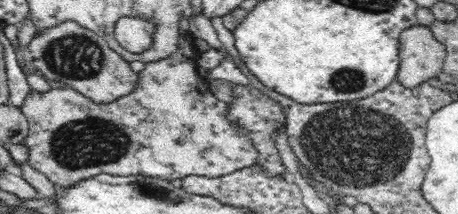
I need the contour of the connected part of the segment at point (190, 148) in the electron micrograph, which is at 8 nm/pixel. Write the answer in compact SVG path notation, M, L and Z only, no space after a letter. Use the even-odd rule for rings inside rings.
M181 38L181 46L183 50L179 50L171 58L147 64L145 70L139 72L139 86L135 88L135 92L111 104L97 104L91 98L85 98L85 94L75 88L51 86L51 90L47 92L29 88L29 94L21 106L23 116L27 116L29 120L29 130L27 138L23 138L21 144L29 152L29 164L33 166L33 170L45 174L59 188L69 188L79 186L79 182L95 178L99 174L121 178L159 178L171 184L173 180L187 180L191 176L225 178L229 174L235 174L237 170L251 168L255 164L255 150L225 120L227 104L219 102L215 94L209 92L209 80L201 80L197 76L199 52L195 52L193 40ZM103 122L111 122L111 128L117 132L103 132L103 126L107 126Z

